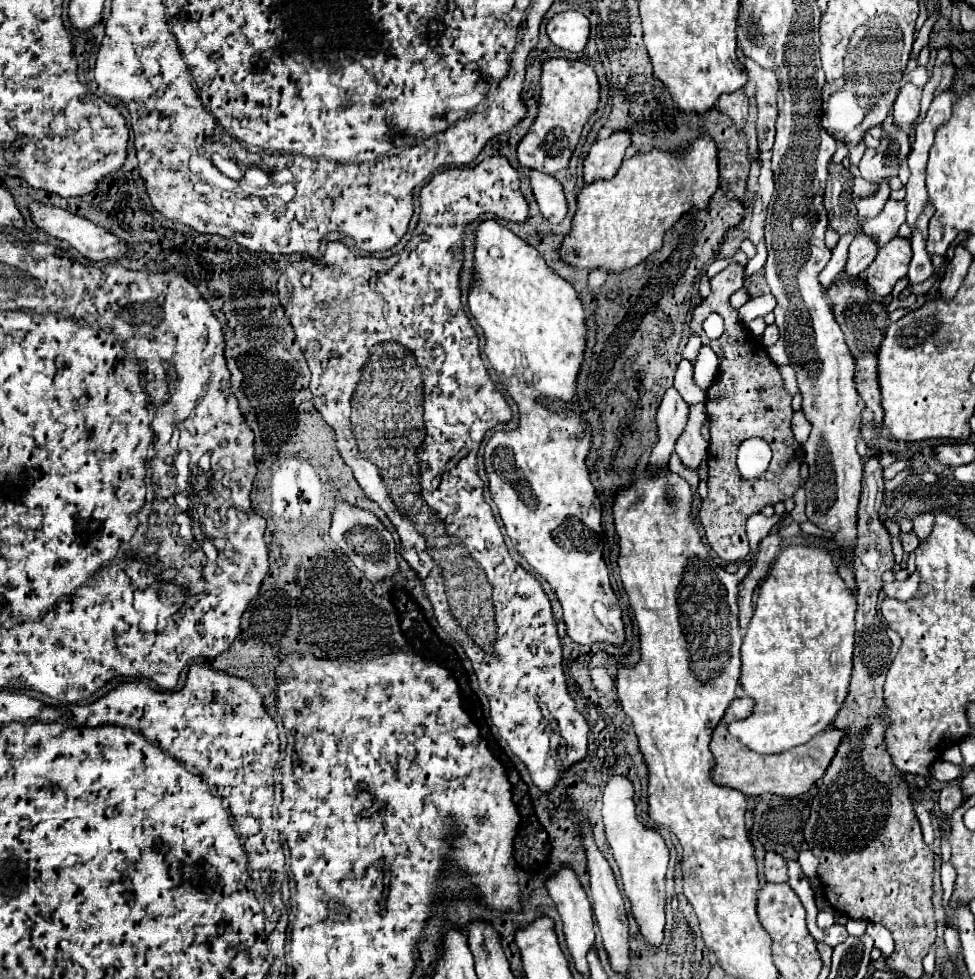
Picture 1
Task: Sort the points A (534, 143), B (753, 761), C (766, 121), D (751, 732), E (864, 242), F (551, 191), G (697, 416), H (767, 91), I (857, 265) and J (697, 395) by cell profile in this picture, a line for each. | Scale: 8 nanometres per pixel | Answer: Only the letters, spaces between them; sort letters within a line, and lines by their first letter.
A
B
C H
D
E I
F
G
J

